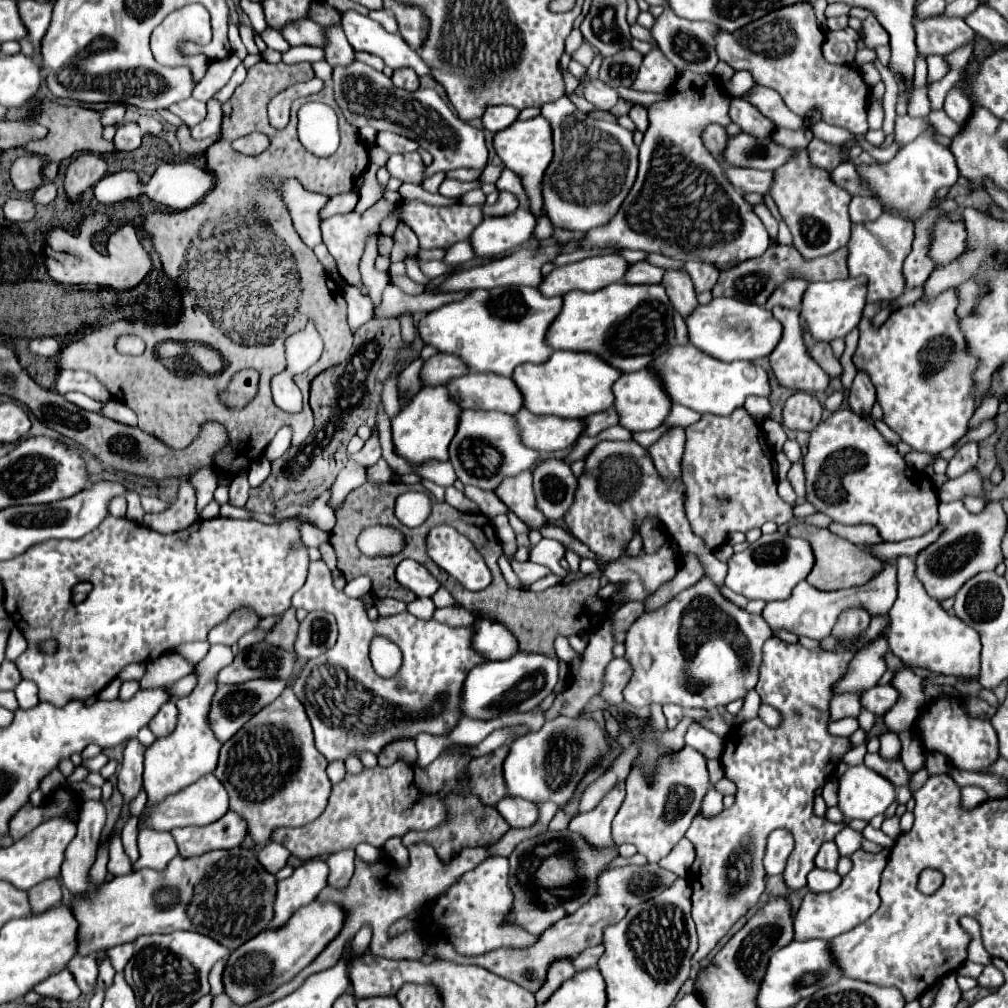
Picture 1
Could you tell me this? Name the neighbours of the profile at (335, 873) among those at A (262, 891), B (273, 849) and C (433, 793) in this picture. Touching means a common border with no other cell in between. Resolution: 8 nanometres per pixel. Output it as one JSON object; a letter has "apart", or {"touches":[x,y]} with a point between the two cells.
{"A":"apart","B":"apart","C":{"touches":[338,851]}}

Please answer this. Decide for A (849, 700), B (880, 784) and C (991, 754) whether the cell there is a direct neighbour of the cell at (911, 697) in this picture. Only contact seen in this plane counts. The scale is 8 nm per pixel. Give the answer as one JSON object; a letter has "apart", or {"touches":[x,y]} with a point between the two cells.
{"A":"apart","B":"apart","C":{"touches":[918,716]}}

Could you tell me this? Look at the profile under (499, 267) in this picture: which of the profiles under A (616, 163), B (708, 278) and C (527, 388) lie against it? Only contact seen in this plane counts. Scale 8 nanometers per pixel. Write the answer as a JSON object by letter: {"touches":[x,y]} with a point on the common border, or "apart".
{"A":{"touches":[624,198]},"B":{"touches":[704,261]},"C":"apart"}

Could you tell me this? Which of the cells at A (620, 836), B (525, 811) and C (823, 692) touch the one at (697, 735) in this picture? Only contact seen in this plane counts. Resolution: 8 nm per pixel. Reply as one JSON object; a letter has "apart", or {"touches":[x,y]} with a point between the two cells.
{"A":{"touches":[697,750]},"B":"apart","C":{"touches":[722,748]}}

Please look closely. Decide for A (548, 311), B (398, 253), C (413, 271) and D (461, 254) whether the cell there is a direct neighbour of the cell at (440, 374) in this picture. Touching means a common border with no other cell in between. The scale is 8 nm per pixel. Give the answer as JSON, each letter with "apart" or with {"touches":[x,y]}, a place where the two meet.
{"A":{"touches":[457,358]},"B":"apart","C":"apart","D":"apart"}

